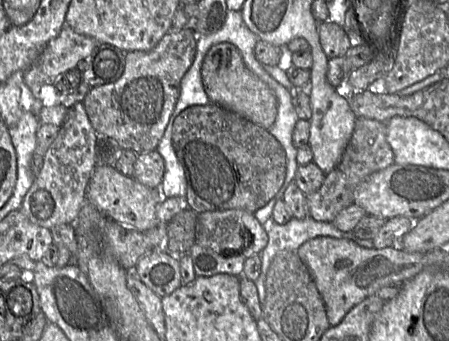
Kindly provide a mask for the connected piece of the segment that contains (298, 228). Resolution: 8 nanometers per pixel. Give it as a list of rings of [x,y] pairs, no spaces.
[[[308,215],[302,220],[292,217],[285,225],[279,225],[269,219],[263,227],[268,235],[268,243],[260,253],[261,273],[254,282],[261,308],[263,308],[266,298],[265,281],[267,271],[273,258],[280,251],[297,252],[302,244],[316,237],[345,238],[363,248],[374,248],[372,240],[357,238],[352,232],[342,232],[334,227],[332,223],[318,222]]]

